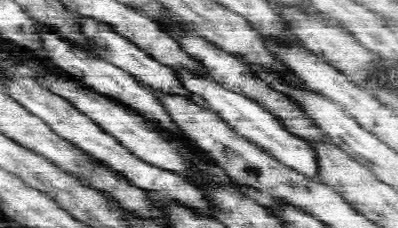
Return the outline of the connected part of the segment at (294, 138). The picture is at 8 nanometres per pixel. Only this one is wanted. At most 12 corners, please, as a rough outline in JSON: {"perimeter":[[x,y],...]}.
{"perimeter":[[178,72],[240,135],[312,180],[321,176],[312,142],[290,133],[249,97]]}

